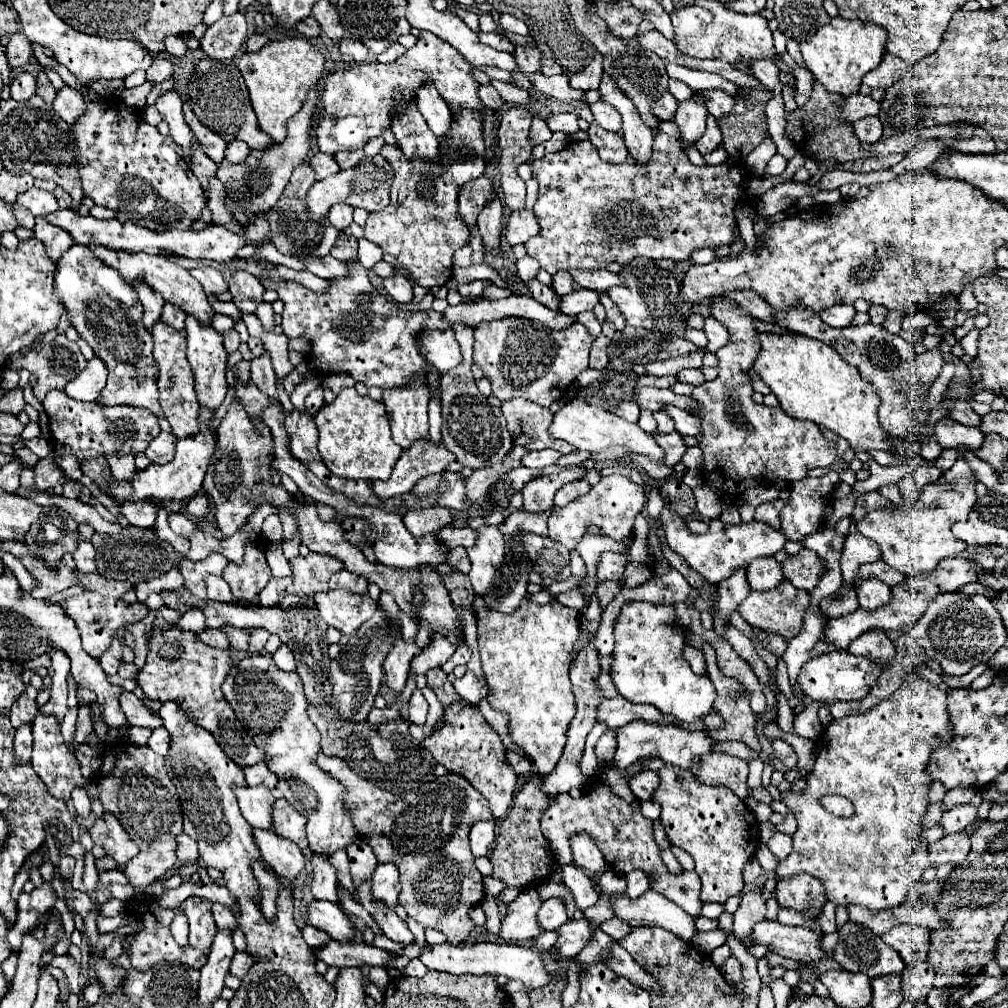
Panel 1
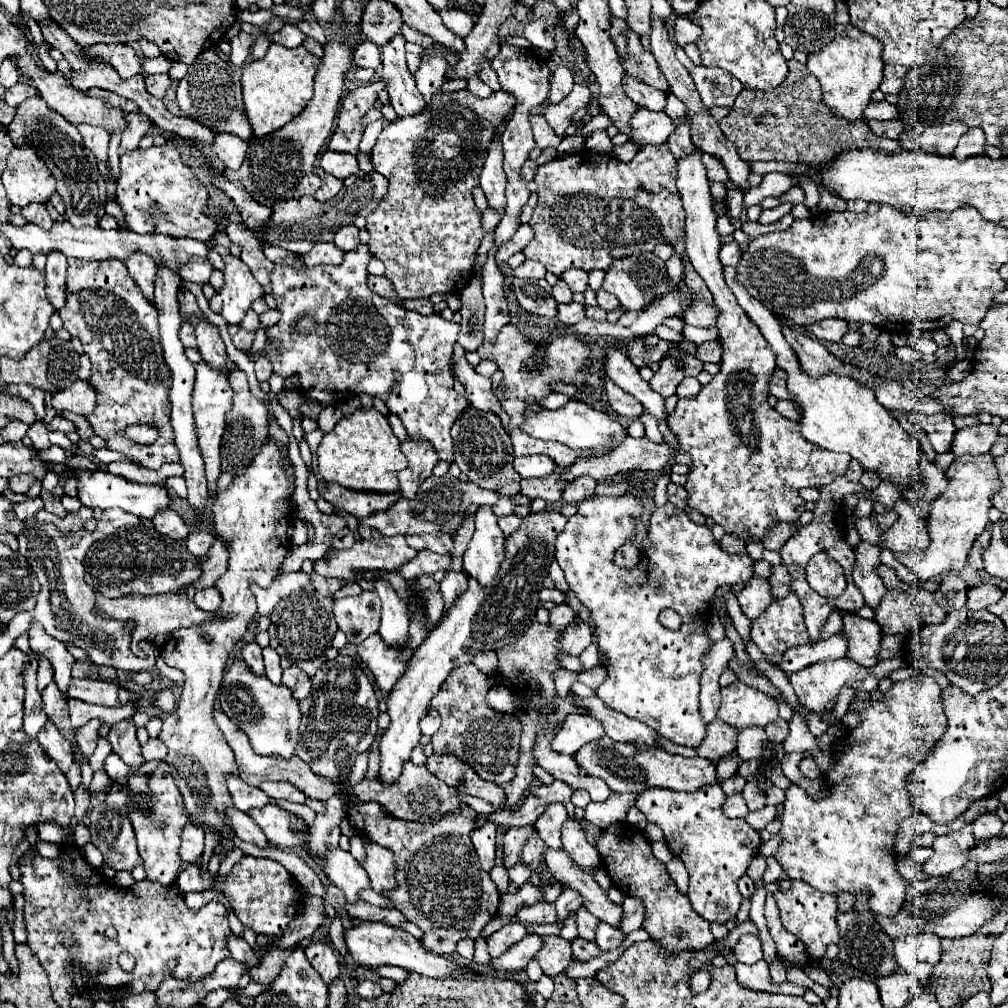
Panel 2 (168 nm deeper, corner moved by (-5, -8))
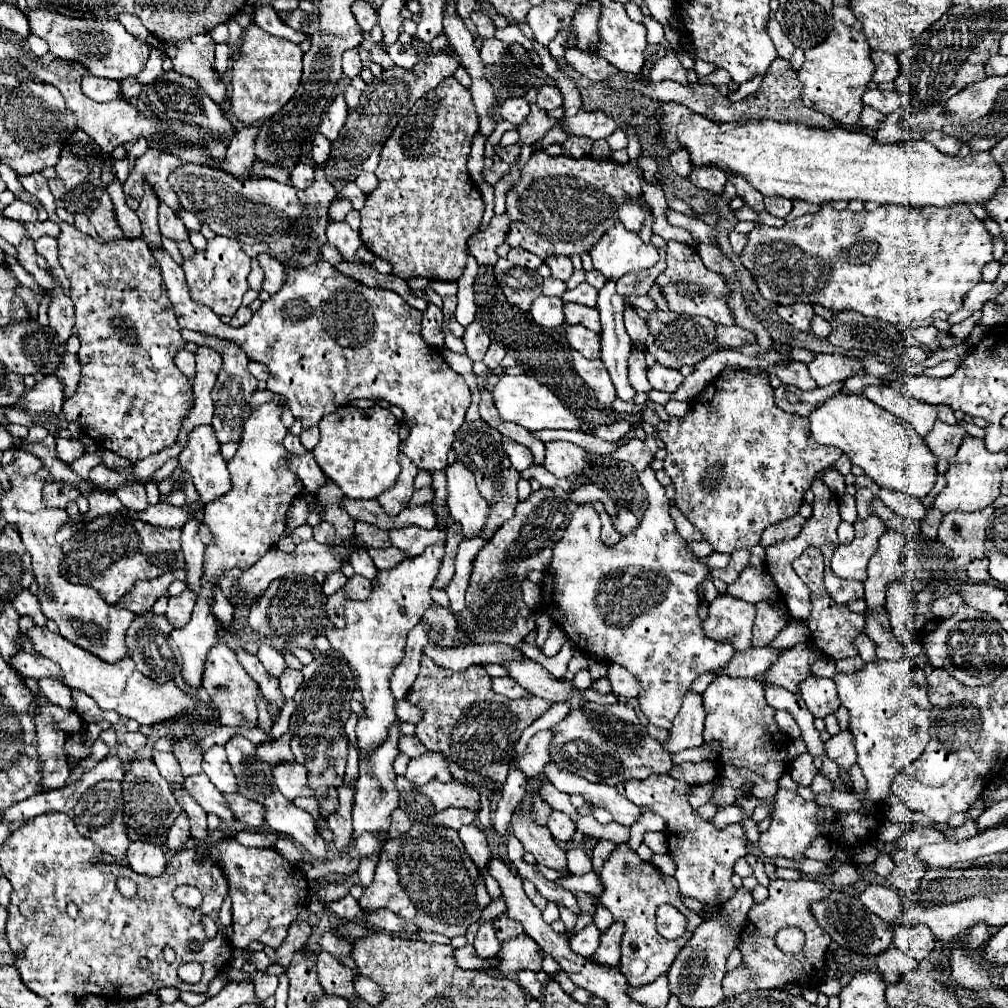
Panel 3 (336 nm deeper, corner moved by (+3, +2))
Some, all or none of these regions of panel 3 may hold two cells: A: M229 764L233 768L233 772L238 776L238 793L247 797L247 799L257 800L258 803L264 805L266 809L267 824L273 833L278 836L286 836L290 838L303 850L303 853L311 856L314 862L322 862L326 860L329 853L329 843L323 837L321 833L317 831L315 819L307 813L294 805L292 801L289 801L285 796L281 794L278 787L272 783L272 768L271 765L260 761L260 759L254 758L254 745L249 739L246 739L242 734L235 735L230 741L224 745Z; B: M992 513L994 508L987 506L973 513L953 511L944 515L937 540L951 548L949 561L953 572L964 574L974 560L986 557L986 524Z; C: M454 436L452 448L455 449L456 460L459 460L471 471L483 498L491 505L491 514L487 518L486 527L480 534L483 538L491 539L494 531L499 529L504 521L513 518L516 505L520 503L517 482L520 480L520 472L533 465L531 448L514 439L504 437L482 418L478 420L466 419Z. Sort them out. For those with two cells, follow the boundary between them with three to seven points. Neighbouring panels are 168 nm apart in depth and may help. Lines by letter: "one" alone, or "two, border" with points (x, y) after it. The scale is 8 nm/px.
A: one
B: one
C: two, border (503, 436), (501, 438), (502, 448), (510, 463), (519, 472)

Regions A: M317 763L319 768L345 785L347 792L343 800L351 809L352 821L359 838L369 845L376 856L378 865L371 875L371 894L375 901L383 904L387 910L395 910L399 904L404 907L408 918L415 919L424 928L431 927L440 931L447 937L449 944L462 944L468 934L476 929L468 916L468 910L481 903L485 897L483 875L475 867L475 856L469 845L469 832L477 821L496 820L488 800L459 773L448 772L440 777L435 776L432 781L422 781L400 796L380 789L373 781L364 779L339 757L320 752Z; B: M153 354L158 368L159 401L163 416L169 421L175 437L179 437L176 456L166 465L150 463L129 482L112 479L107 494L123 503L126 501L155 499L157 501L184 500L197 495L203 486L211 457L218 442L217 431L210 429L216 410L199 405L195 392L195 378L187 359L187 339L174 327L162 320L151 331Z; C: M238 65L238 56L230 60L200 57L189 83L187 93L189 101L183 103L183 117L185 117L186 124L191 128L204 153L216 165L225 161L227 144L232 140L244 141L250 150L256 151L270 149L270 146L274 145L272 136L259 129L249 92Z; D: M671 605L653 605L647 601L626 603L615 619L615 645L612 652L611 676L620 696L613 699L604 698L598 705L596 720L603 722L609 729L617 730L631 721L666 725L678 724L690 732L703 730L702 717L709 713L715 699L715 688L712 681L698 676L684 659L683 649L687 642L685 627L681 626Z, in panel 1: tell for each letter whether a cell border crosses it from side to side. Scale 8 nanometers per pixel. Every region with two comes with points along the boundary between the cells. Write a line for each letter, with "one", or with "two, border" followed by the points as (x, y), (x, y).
A: two, border (378, 863), (389, 861), (397, 869), (400, 884), (399, 903)
B: two, border (201, 406), (197, 410), (196, 417), (198, 429), (191, 435), (179, 438)
C: two, border (188, 101), (193, 114), (227, 143)
D: two, border (620, 696), (633, 702), (654, 704), (664, 713), (669, 713), (677, 723)

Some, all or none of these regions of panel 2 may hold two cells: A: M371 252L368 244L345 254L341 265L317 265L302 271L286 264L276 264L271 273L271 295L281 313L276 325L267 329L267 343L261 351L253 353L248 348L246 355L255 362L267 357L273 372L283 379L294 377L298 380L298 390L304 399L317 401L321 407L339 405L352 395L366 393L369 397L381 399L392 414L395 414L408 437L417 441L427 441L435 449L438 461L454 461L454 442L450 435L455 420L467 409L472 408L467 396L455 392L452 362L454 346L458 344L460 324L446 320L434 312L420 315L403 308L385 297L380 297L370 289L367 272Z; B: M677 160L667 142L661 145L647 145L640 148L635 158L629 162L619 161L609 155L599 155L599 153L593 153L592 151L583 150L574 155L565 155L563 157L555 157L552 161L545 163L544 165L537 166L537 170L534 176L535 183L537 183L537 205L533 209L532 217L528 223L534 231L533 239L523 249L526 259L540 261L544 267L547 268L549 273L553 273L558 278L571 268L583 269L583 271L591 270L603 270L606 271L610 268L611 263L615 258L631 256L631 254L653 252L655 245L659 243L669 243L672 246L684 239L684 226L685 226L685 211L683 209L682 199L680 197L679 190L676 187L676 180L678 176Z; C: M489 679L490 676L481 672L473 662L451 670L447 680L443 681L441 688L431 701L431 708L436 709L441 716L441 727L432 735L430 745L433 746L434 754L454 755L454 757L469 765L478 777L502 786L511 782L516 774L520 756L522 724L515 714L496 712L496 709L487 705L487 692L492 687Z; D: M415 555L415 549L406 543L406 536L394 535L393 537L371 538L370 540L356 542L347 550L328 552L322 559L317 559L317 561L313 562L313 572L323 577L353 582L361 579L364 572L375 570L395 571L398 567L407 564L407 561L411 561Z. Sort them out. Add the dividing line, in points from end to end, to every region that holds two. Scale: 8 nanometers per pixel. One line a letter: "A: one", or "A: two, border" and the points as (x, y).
A: one
B: one
C: one
D: one

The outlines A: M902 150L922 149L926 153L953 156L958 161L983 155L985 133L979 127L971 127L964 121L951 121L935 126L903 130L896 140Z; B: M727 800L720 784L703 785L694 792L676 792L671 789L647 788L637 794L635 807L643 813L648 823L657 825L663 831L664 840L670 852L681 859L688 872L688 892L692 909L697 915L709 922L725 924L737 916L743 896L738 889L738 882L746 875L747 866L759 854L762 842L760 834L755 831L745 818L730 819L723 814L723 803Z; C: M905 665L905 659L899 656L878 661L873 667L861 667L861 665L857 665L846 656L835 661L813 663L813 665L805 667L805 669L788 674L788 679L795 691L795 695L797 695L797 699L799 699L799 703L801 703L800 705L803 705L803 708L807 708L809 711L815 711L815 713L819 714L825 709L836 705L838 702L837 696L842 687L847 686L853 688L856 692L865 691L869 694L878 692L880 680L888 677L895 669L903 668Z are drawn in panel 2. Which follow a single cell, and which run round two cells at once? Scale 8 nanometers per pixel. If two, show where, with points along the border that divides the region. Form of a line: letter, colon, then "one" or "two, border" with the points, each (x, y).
A: two, border (970, 128), (958, 139), (950, 153), (951, 155)
B: one
C: one

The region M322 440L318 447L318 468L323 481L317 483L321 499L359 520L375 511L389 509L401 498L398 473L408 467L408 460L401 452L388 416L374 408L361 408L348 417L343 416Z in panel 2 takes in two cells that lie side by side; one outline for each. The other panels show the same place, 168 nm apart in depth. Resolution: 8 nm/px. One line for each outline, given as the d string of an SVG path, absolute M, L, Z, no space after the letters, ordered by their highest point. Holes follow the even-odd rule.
M361 408L348 417L343 416L322 440L318 447L318 468L324 481L356 492L396 493L398 473L408 467L408 460L401 452L399 438L393 434L388 416L374 408Z
M324 480L317 483L317 489L321 499L325 499L339 511L355 515L357 520L368 517L375 511L389 509L401 498L398 490L392 494L356 492Z

